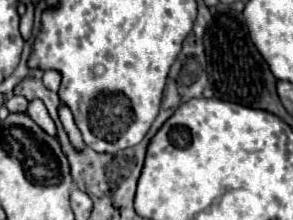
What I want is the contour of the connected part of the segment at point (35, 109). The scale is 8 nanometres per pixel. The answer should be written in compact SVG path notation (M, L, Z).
M41 99L29 101L27 115L29 115L41 129L45 129L47 133L51 133L51 135L57 133L57 131L55 131L55 123L53 123L53 119L51 119L51 115L49 115L49 111L47 111L47 107L45 107L45 103L43 103Z

